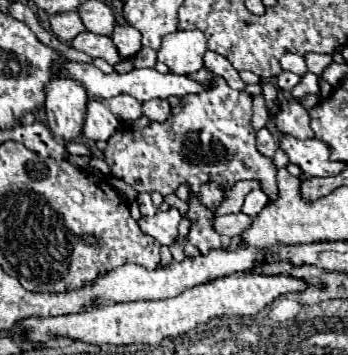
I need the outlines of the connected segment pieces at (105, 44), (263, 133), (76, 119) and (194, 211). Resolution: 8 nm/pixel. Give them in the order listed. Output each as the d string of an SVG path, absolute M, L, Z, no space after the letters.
M83 32L76 36L75 49L89 54L91 58L103 58L111 66L117 66L123 60L109 36L99 36L93 32Z
M261 128L259 132L257 132L257 150L263 154L263 156L267 156L267 158L273 158L273 154L277 152L277 142L275 142L275 138L271 136L271 132L267 130L267 128Z
M51 78L45 86L47 124L53 136L65 142L77 138L85 120L85 106L89 96L85 88L73 78Z
M191 196L187 200L189 212L185 214L187 220L191 220L191 230L189 230L189 242L199 248L201 254L209 252L211 248L221 248L221 240L217 230L213 228L215 222L215 210L217 208L205 208L197 196Z

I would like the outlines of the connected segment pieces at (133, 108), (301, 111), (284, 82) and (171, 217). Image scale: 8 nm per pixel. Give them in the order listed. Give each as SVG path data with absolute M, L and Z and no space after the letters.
M121 94L121 96L109 98L107 100L107 106L123 122L133 122L133 120L137 120L141 116L141 102L137 102L129 94Z
M297 100L281 104L281 108L275 112L275 126L279 132L291 134L295 138L313 138L309 128L309 114Z
M281 72L281 74L277 76L277 86L279 86L281 90L291 90L299 80L301 80L301 76L297 76L297 74L293 74L293 72Z
M171 208L167 212L157 212L153 218L147 218L147 216L141 216L137 220L139 228L153 236L159 244L165 244L165 246L171 246L177 238L177 226L181 222L181 212L177 208Z

